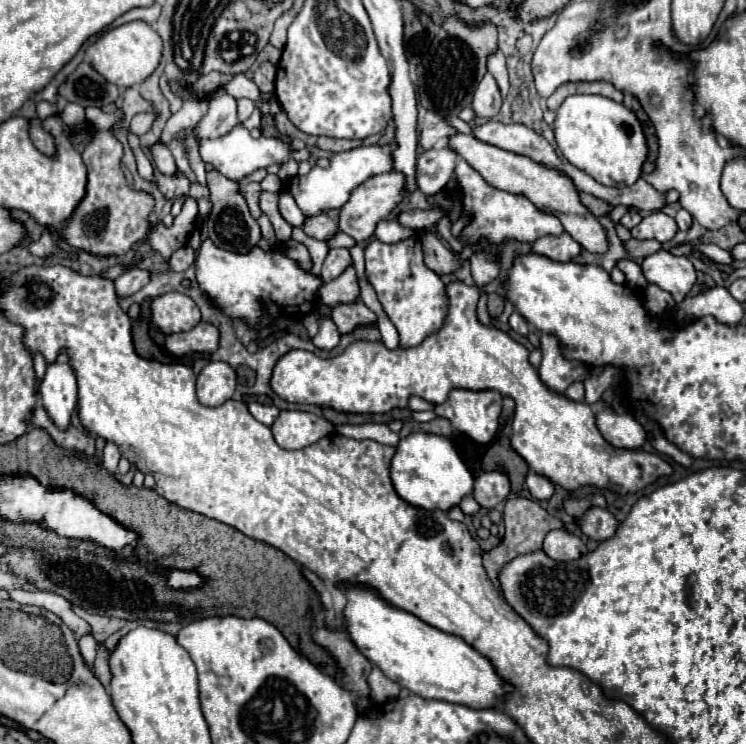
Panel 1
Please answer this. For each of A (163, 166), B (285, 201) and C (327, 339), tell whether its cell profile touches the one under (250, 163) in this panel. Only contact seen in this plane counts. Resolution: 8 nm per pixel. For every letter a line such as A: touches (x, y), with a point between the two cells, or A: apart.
A: apart
B: apart
C: apart

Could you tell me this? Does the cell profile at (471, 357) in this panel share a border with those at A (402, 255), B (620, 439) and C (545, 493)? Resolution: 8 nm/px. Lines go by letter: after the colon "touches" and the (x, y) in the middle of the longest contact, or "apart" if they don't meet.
A: touches (434, 332)
B: touches (608, 441)
C: touches (543, 476)

